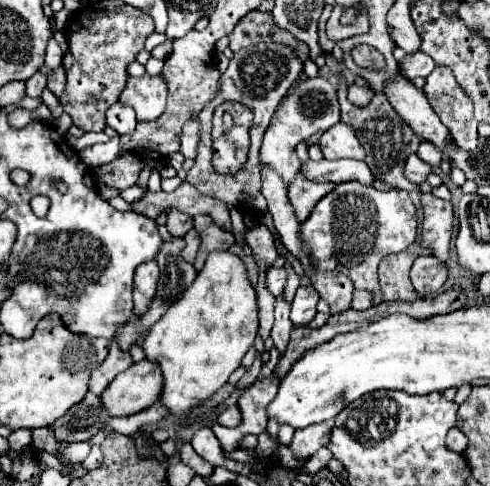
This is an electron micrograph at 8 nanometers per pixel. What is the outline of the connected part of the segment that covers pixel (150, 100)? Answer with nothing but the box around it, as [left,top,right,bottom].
[119,77,167,121]

